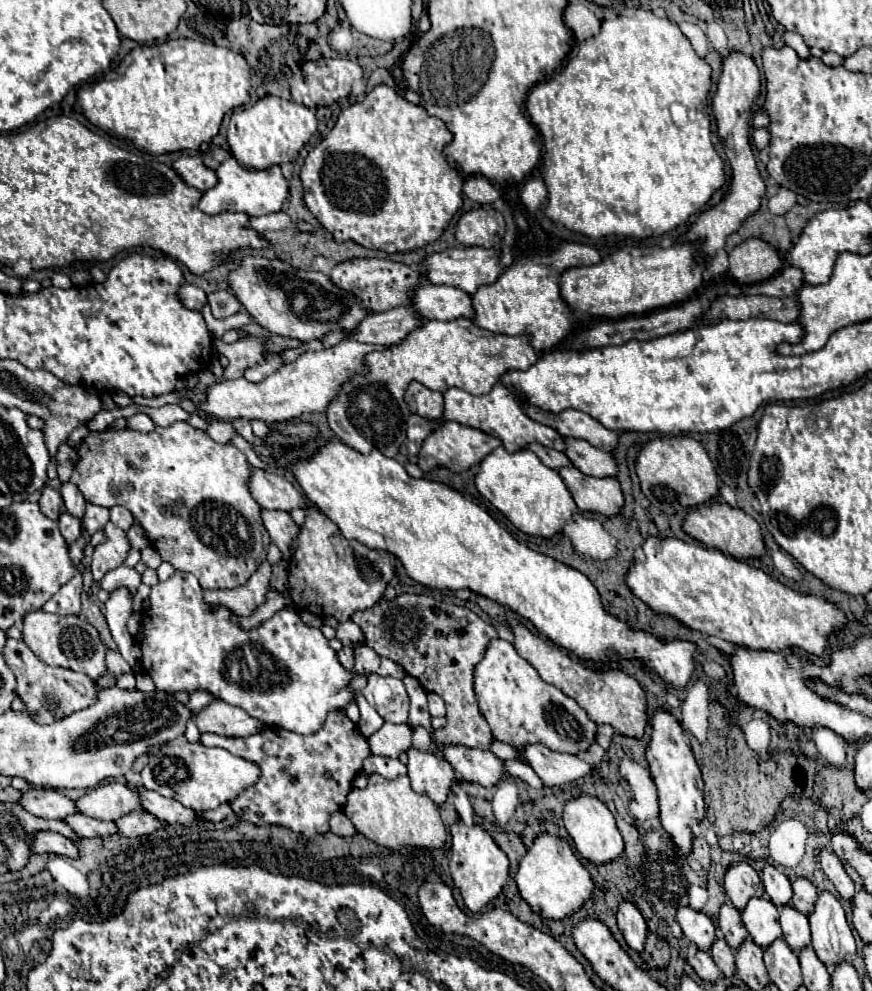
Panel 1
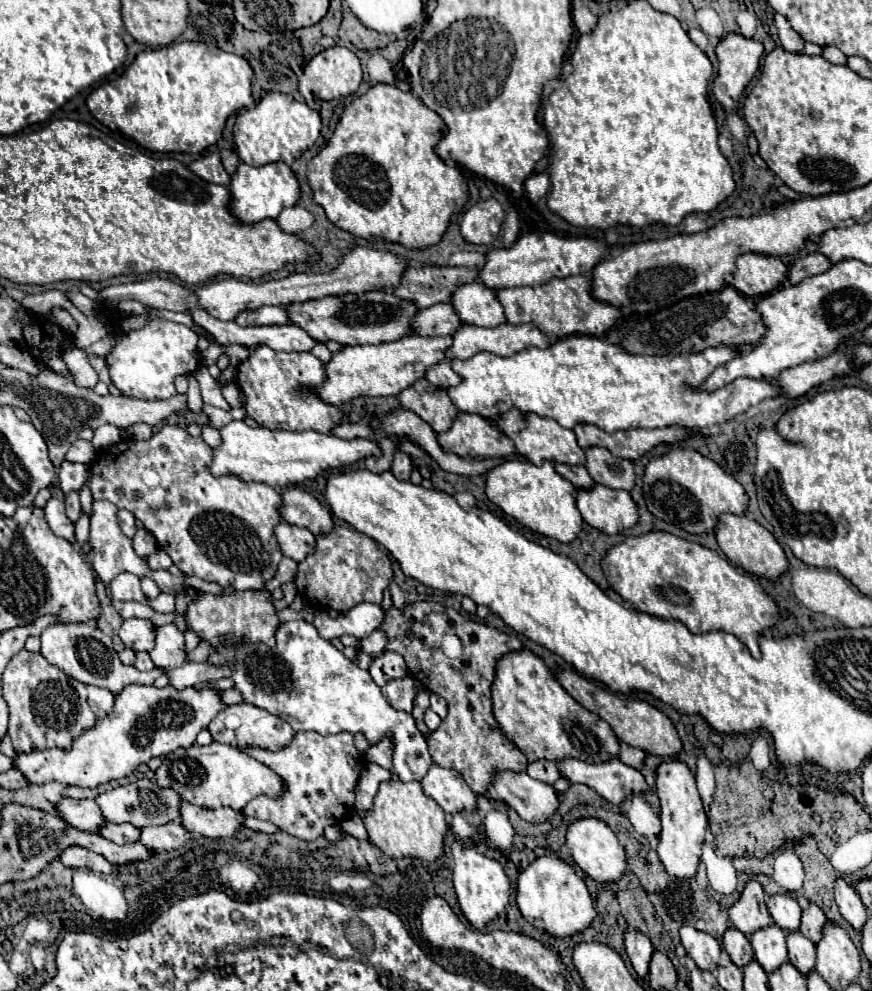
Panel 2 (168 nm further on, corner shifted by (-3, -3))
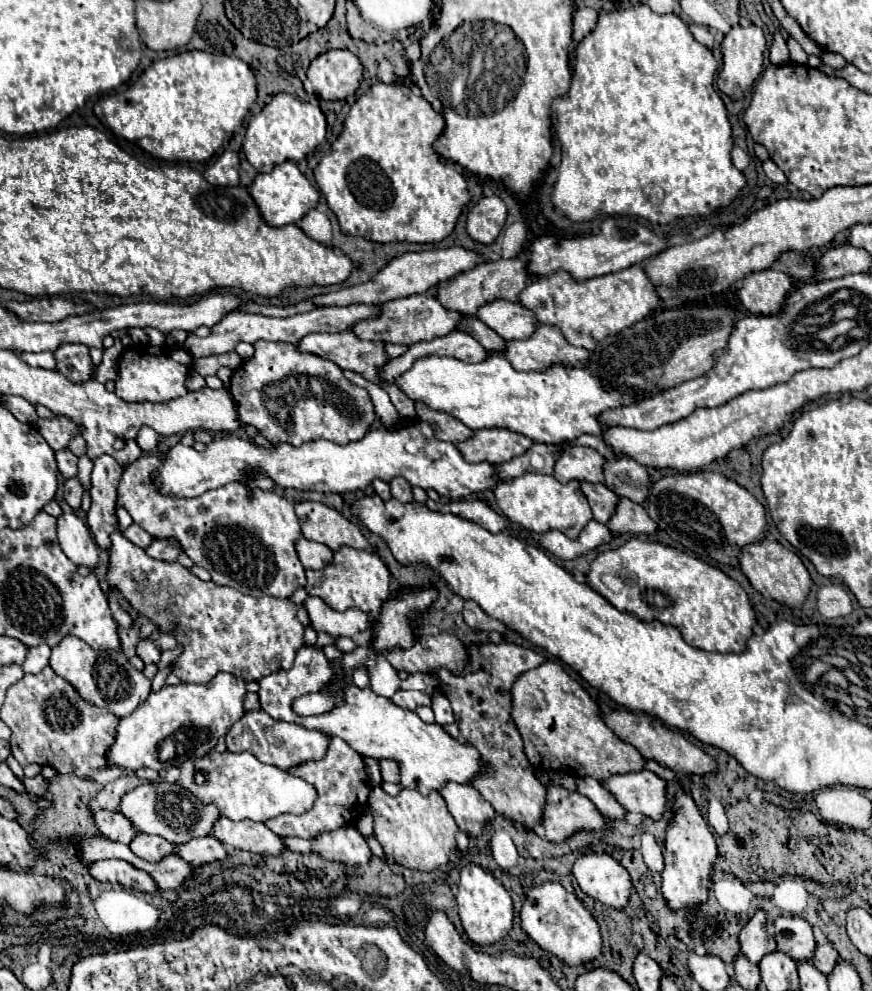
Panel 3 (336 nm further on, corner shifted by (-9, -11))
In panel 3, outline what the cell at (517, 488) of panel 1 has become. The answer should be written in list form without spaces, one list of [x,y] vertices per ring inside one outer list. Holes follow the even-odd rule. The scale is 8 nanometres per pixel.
[[[523,474],[513,480],[505,480],[497,484],[493,490],[497,498],[497,506],[501,512],[521,526],[525,526],[531,532],[547,532],[547,530],[559,530],[569,538],[577,538],[579,532],[585,528],[589,520],[593,520],[589,502],[585,494],[579,488],[577,480],[571,480],[569,484],[561,484],[555,480],[555,476],[545,474]]]

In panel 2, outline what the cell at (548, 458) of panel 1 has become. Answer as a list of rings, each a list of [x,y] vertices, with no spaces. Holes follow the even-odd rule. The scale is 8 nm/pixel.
[[[553,464],[553,466],[559,476],[569,480],[577,488],[591,488],[595,484],[589,472],[585,470],[585,466],[571,466],[571,464]]]

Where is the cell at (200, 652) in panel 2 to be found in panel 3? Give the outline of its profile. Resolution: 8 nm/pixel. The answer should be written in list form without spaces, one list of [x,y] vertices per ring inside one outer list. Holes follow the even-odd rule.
[[[67,636],[51,650],[51,668],[55,674],[65,678],[83,700],[99,708],[107,708],[117,718],[131,714],[151,692],[151,680],[145,678],[143,672],[135,668],[131,670],[131,664],[121,650],[103,650],[103,654],[99,654],[77,636]]]

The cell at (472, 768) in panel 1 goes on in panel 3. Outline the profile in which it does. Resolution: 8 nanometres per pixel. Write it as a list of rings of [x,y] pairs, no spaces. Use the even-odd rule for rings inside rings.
[[[559,784],[547,786],[547,808],[543,814],[543,828],[551,842],[559,844],[581,830],[605,832],[609,820],[583,794],[569,792]]]

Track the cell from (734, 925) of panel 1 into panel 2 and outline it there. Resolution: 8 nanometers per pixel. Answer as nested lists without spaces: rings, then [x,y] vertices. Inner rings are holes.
[[[733,926],[727,928],[727,932],[723,934],[723,948],[731,956],[733,964],[737,964],[739,968],[753,960],[753,948],[749,944],[749,938],[743,932],[737,932],[737,928]]]

